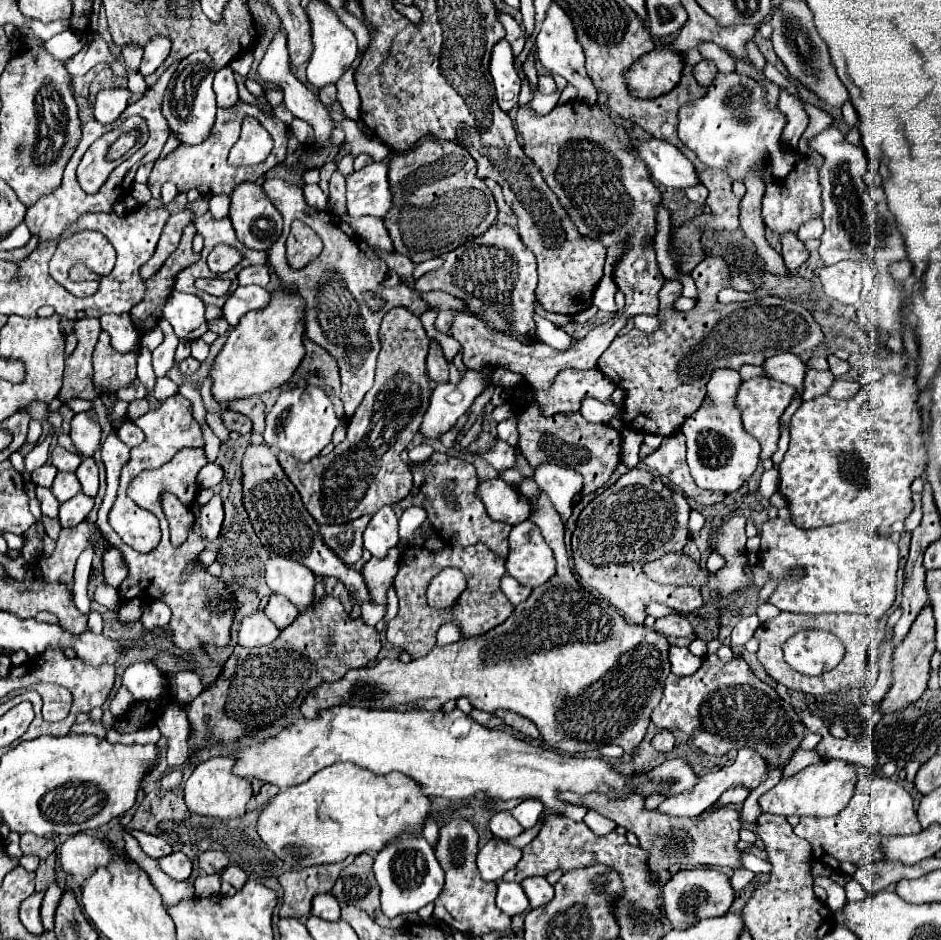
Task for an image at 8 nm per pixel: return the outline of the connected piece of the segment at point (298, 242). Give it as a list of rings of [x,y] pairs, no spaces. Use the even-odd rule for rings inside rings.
[[[291,224],[287,238],[287,260],[291,268],[295,270],[305,268],[311,260],[319,256],[321,250],[323,250],[321,238],[307,224]]]

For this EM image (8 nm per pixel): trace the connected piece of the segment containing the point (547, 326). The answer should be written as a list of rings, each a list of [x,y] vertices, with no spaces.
[[[535,316],[535,322],[537,322],[537,336],[545,344],[549,344],[553,348],[569,348],[569,344],[573,344],[573,338],[563,328],[553,326],[549,320],[545,320],[541,316]]]

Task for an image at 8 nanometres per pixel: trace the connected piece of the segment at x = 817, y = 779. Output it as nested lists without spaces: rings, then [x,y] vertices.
[[[821,760],[813,766],[803,768],[793,778],[779,782],[775,788],[765,792],[759,798],[759,806],[763,812],[779,814],[779,816],[813,816],[813,818],[829,818],[839,814],[851,800],[855,790],[855,770],[851,764],[843,760]]]

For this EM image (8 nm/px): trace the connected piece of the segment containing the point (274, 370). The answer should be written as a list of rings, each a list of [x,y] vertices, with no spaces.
[[[295,288],[291,294],[279,290],[271,298],[273,302],[257,312],[249,312],[241,322],[229,332],[229,338],[217,358],[211,364],[209,380],[213,398],[223,402],[233,402],[239,398],[265,394],[291,378],[299,366],[305,348],[303,348],[303,300],[297,296]]]

